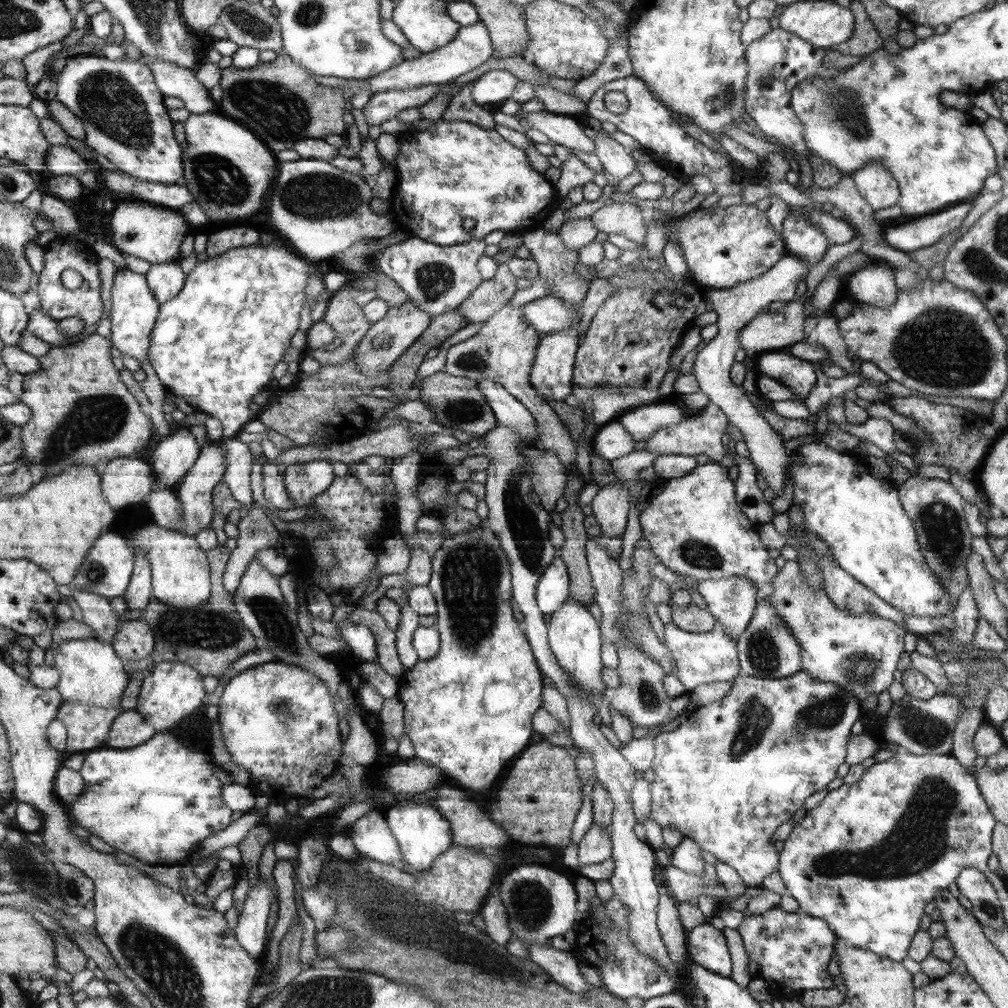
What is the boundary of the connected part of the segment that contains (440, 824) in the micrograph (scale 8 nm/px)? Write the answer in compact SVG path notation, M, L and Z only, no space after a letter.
M410 802L383 809L386 822L396 837L402 856L413 872L428 871L436 859L454 845L454 833L451 831L451 821L436 807Z

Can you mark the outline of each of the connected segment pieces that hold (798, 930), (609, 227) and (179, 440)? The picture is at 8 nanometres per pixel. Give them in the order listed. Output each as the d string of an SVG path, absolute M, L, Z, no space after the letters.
M779 907L757 915L748 914L737 928L743 944L744 954L747 958L755 960L759 964L759 977L762 977L769 989L769 994L776 998L788 998L788 996L802 995L805 990L818 990L819 988L832 988L832 976L826 972L828 962L832 960L830 952L836 952L836 933L819 917L809 916L802 912L790 914Z
M612 203L594 211L590 219L600 232L620 234L638 244L645 244L648 222L644 221L642 214L635 203Z
M180 428L174 434L169 434L156 446L150 458L152 469L161 479L161 484L157 485L157 488L166 490L167 486L176 486L195 467L196 458L198 444L188 430Z

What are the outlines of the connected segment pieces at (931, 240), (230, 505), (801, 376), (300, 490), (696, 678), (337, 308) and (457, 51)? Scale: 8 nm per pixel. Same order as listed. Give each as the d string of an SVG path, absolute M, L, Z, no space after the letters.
M963 202L958 203L958 206L926 215L920 220L904 224L904 226L885 224L883 235L886 242L894 245L898 252L908 253L919 248L926 248L960 228L970 209L971 203L964 204Z
M219 482L212 489L212 505L214 505L214 516L212 516L211 528L216 533L218 544L225 544L229 536L224 531L224 523L230 511L240 510L242 503L237 502L226 484Z
M784 350L758 353L755 364L759 374L790 386L790 391L798 395L796 401L800 403L804 403L818 380L815 363L792 356L792 353Z
M326 459L288 465L283 476L296 507L309 506L335 479L334 467Z
M718 622L707 633L696 634L678 628L674 623L664 627L665 645L671 650L677 671L675 676L684 684L688 692L693 691L702 684L714 682L730 682L737 679L741 671L736 650L736 640L723 631L723 626Z
M344 285L341 289L333 293L332 298L328 301L324 315L324 321L336 331L337 337L343 340L342 344L339 347L335 347L332 351L327 351L324 348L306 350L302 357L312 357L315 360L319 360L323 365L342 364L353 354L356 345L362 342L364 335L370 330L372 322L367 319L363 308L352 301L350 290L352 290L351 286Z
M480 19L475 25L460 27L455 39L443 48L422 53L422 56L418 56L414 60L405 61L403 64L381 72L376 76L371 76L365 81L373 96L379 92L394 89L404 90L431 84L442 85L484 65L490 58L493 58L492 49L493 44L489 30L484 21Z

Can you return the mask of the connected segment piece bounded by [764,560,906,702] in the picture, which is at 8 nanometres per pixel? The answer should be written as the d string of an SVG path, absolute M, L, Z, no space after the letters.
M782 561L779 574L771 582L772 591L764 598L773 604L780 618L794 633L796 640L802 645L802 667L808 676L815 677L820 682L836 684L836 686L851 692L860 702L871 692L878 694L894 682L894 670L898 670L900 654L904 652L904 630L894 620L886 620L872 612L851 614L840 609L831 600L823 588L811 588L806 572L803 572L798 561Z

